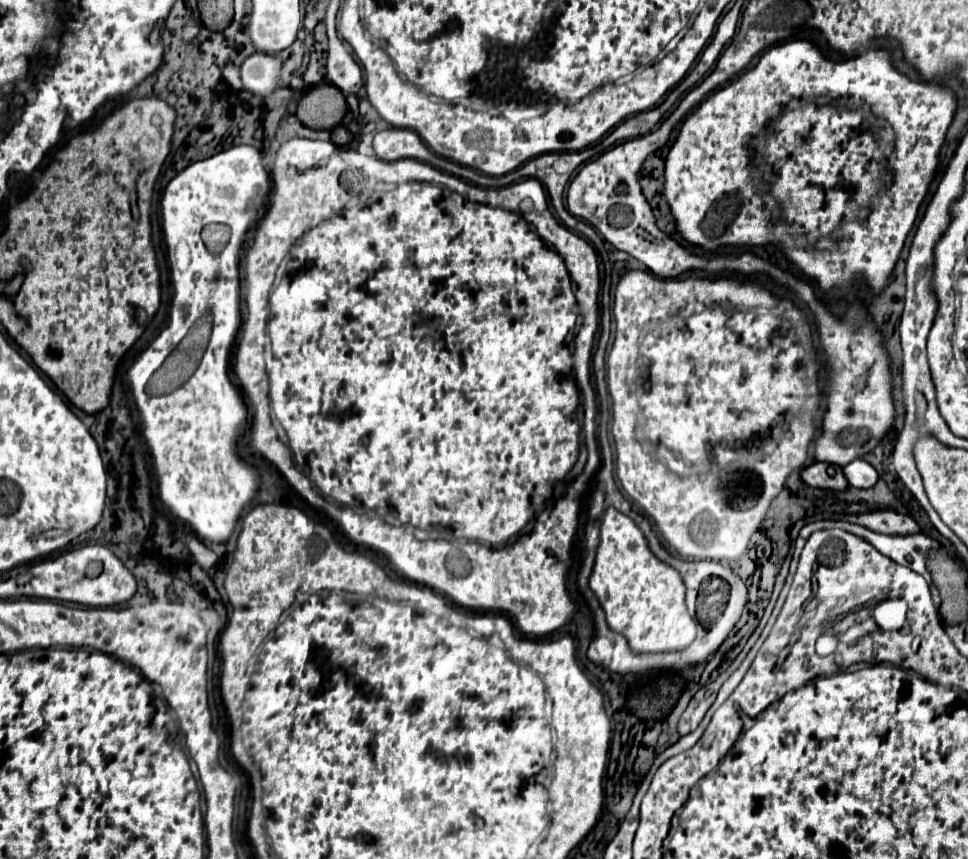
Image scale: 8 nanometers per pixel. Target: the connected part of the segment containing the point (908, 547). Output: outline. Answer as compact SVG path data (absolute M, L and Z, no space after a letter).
M823 520L809 523L801 529L799 536L809 538L812 533L822 530L822 528L842 528L850 534L866 540L868 544L872 544L884 556L892 558L894 562L898 562L902 566L912 568L914 572L918 572L922 576L930 576L922 558L926 558L930 550L936 550L940 546L936 540L932 540L926 534L918 534L918 536L880 536L876 532L870 532L868 528L854 526L854 524L848 524L843 520Z

